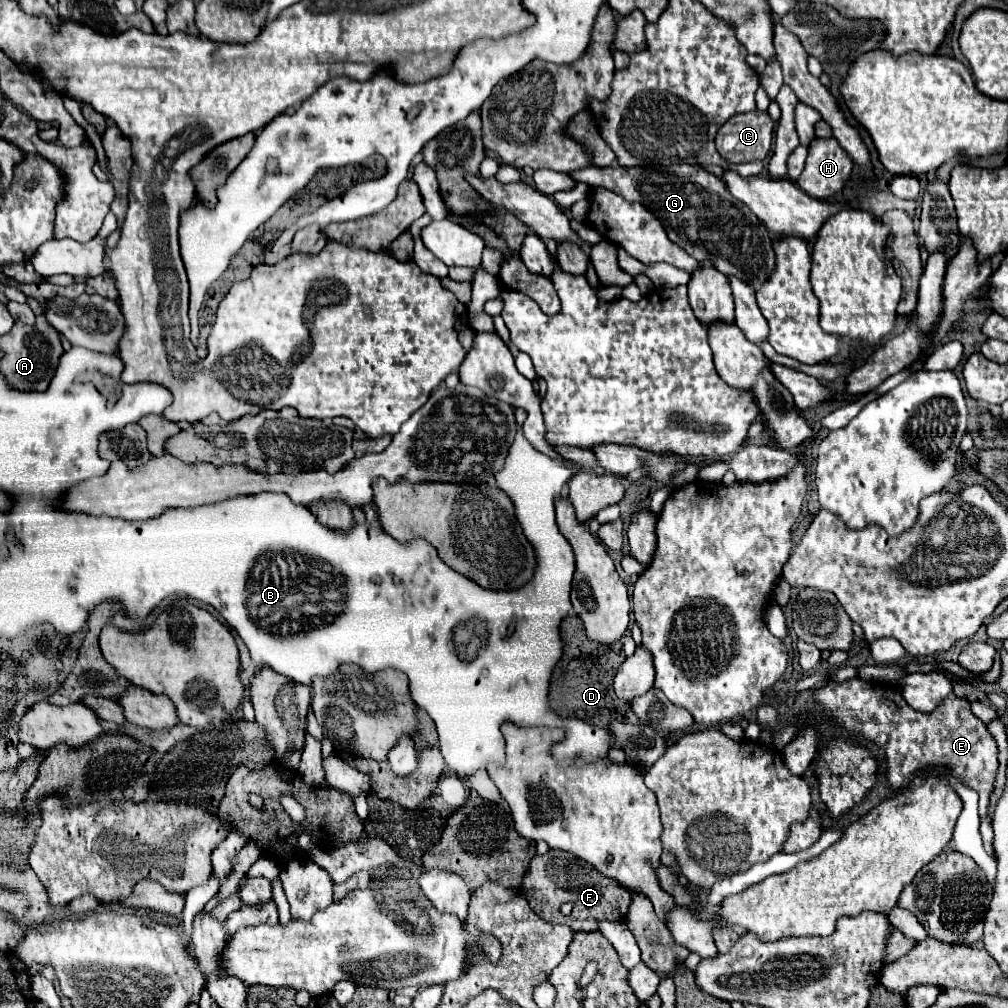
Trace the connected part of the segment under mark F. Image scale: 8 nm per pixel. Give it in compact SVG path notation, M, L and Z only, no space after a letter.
M549 850L545 856L535 854L527 874L523 876L521 892L535 914L545 922L567 924L575 932L597 930L599 920L625 920L631 902L631 894L619 882L613 882L611 878L595 870L589 862L563 850Z

